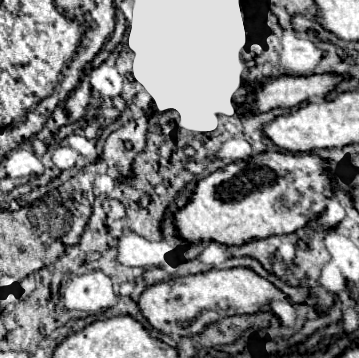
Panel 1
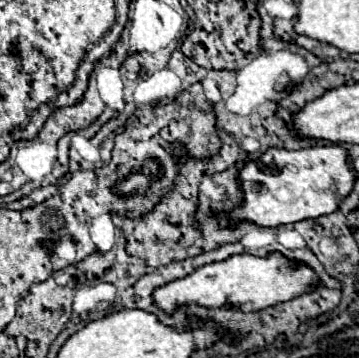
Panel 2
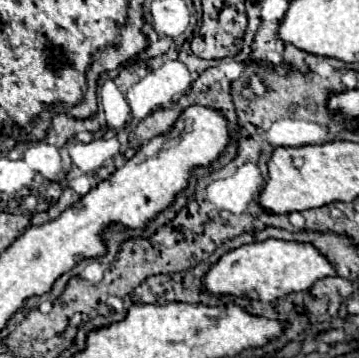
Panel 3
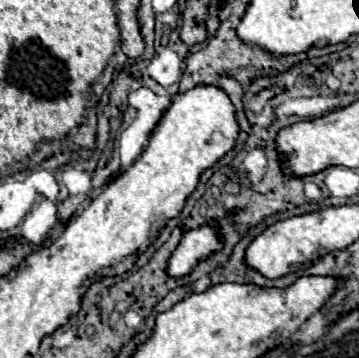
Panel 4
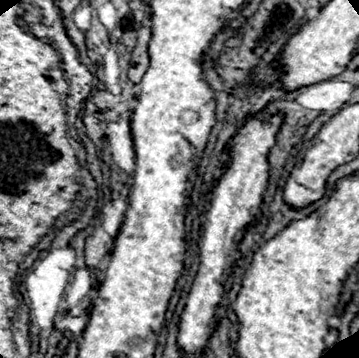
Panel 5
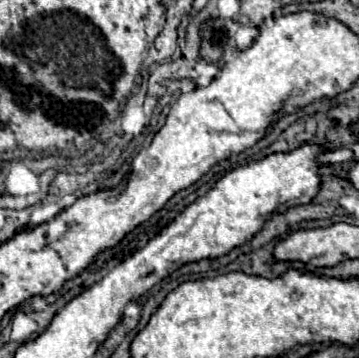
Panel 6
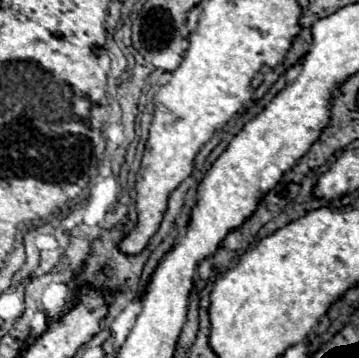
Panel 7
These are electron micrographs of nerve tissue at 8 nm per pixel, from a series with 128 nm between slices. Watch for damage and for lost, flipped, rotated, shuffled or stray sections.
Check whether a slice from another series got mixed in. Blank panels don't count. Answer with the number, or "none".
none

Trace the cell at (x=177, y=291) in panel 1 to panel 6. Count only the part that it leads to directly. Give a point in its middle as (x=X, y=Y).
(x=327, y=247)

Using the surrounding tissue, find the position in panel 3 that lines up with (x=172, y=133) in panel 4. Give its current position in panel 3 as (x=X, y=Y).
(x=179, y=132)

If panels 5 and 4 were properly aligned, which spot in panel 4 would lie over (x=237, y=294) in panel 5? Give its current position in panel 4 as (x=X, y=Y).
(x=175, y=307)

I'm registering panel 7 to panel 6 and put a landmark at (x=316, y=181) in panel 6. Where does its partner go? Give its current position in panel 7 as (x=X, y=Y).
(x=307, y=130)

